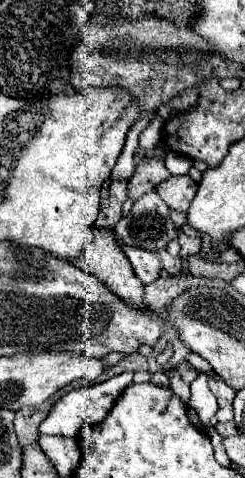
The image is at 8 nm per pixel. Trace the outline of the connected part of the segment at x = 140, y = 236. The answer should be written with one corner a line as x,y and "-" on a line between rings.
146,192
136,200
130,214
120,218
114,230
122,244
144,250
166,248
170,240
178,238
170,210
156,192

